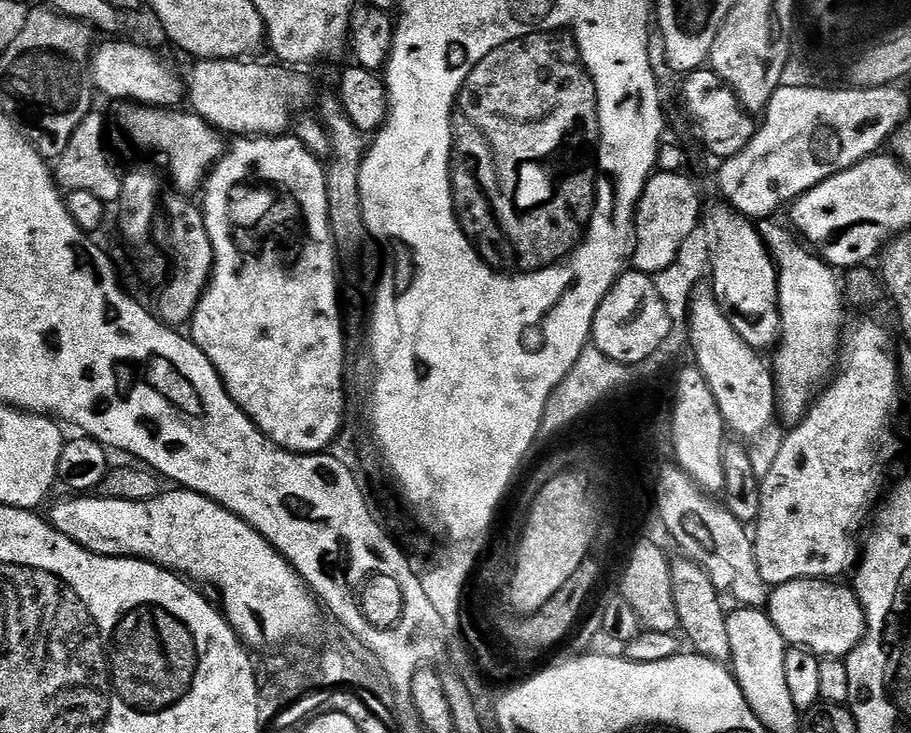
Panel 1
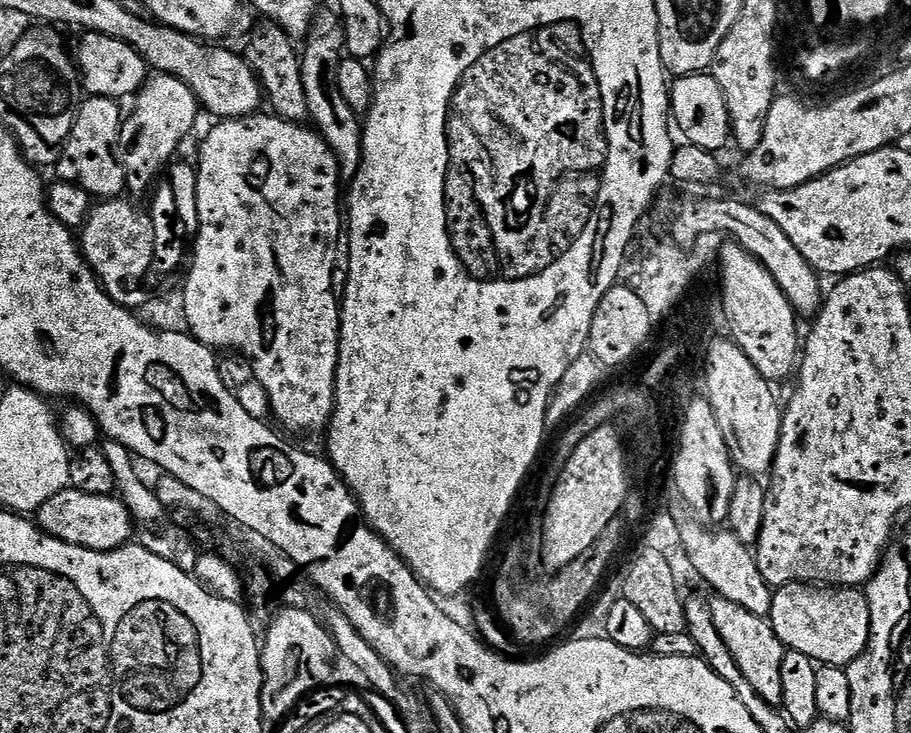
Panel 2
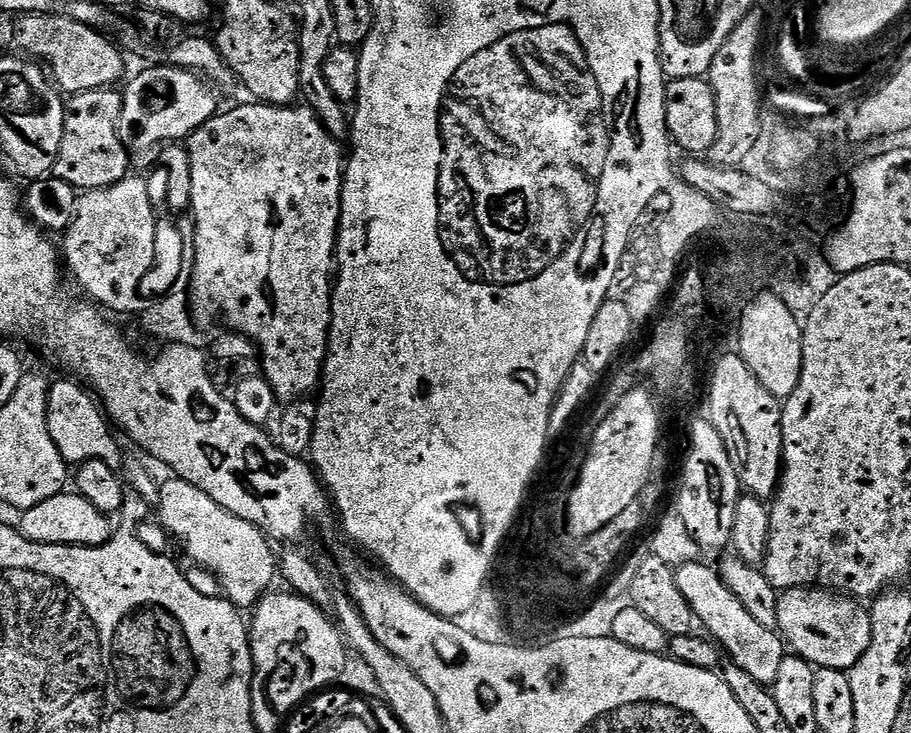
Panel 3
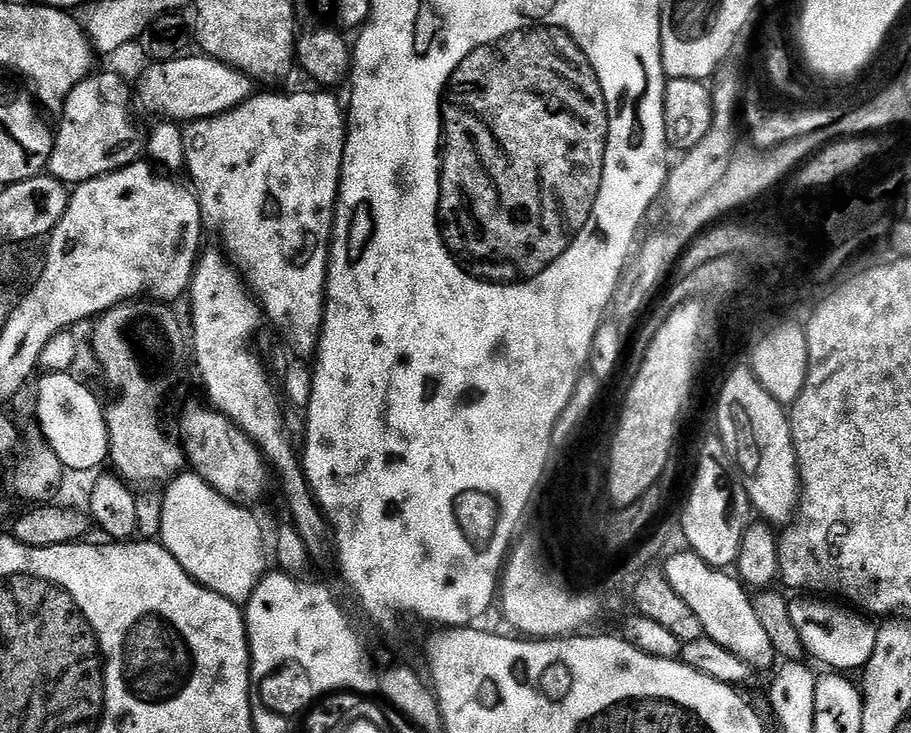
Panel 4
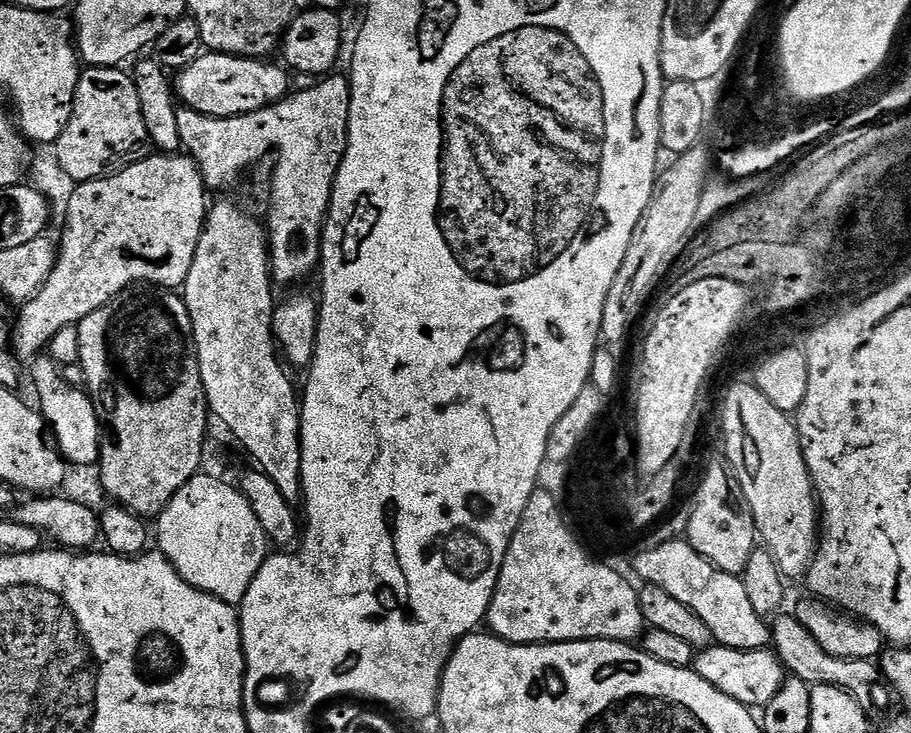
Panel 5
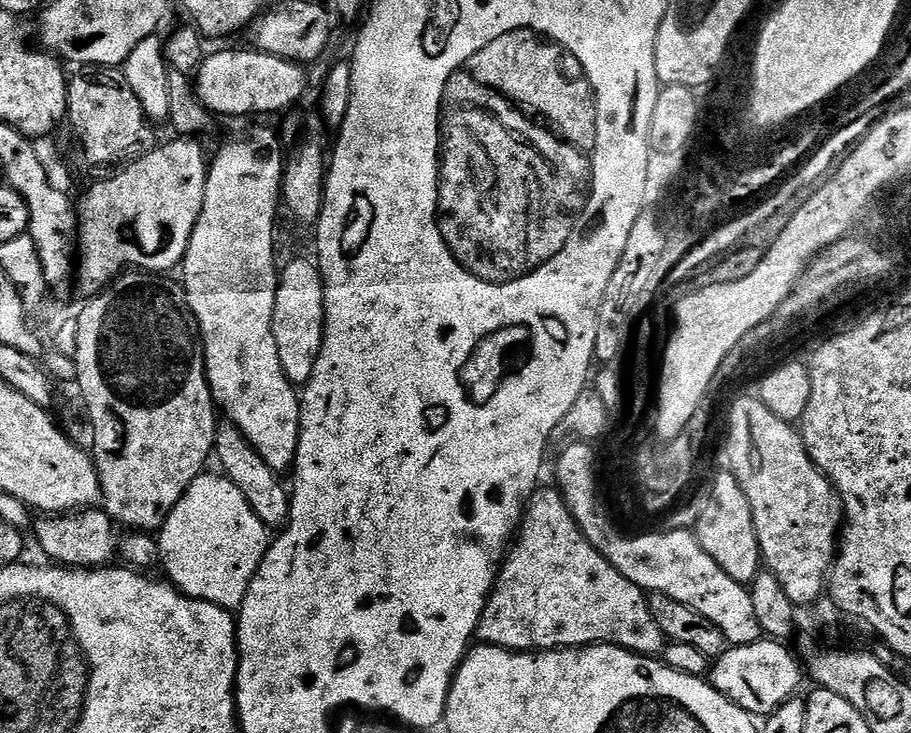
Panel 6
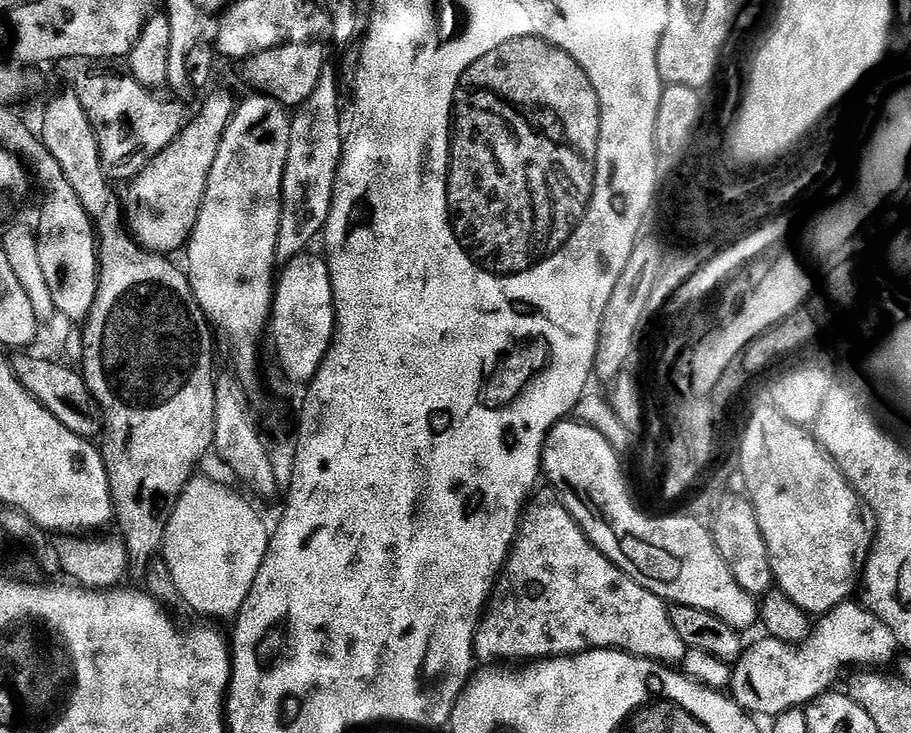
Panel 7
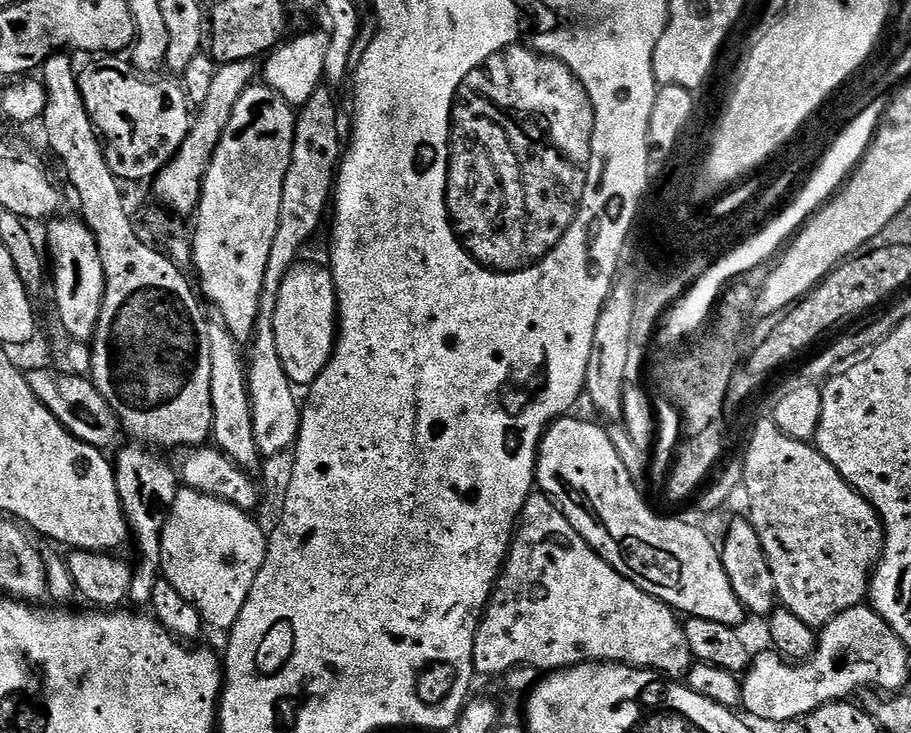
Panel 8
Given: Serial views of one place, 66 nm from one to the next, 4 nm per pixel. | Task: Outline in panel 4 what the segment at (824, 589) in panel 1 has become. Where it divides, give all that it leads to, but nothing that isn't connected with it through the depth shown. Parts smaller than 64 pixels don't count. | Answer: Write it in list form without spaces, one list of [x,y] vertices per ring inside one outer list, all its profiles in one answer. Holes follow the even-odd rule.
[[[828,598],[800,599],[804,600],[793,599],[788,609],[790,622],[794,622],[794,630],[798,630],[798,638],[805,653],[809,657],[813,656],[818,663],[825,664],[825,669],[835,670],[837,673],[852,674],[855,668],[857,671],[866,667],[874,654],[877,625],[872,625],[873,621],[867,615],[843,603],[833,602]]]

